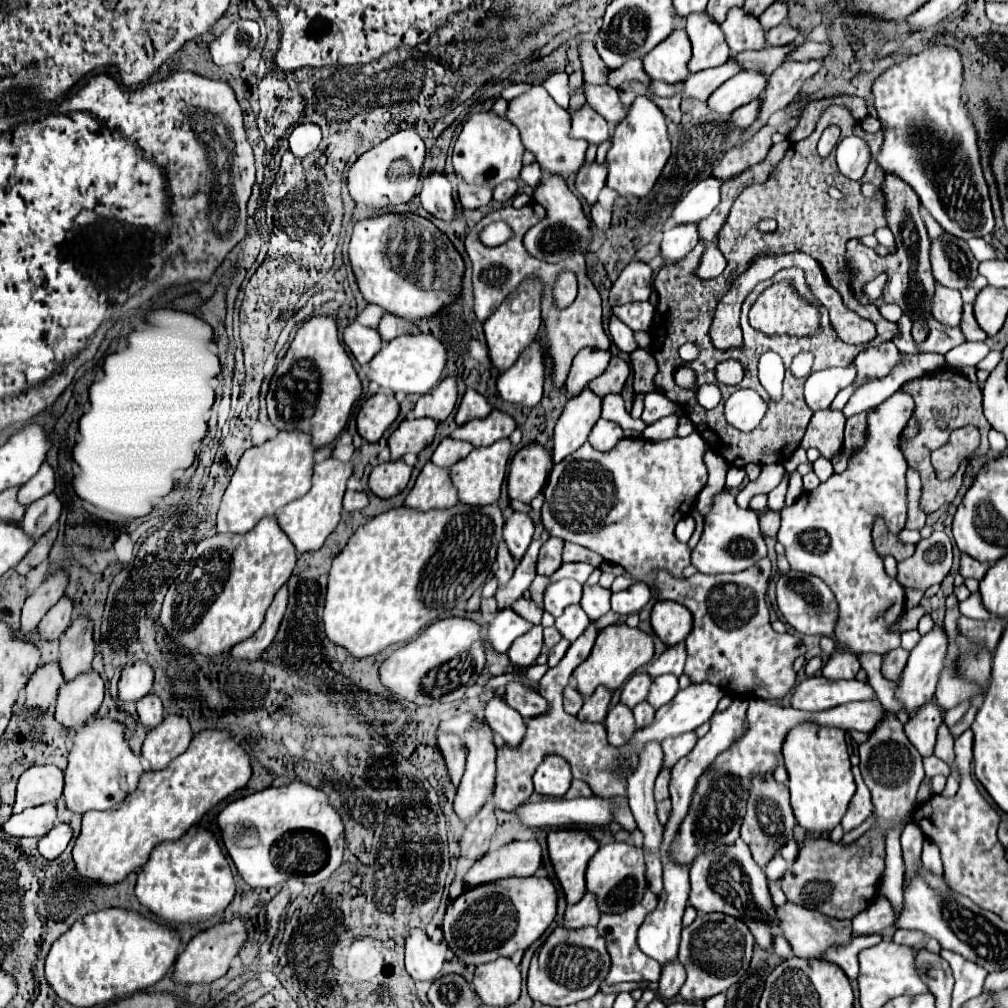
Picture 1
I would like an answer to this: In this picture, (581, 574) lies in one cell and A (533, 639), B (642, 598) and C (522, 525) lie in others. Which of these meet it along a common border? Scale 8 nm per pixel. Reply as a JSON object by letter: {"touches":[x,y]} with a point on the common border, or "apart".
{"A":"apart","B":"apart","C":"apart"}

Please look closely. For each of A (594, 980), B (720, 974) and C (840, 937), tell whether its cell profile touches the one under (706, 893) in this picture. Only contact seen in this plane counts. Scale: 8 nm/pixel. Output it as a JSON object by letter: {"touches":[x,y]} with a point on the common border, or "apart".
{"A":"apart","B":{"touches":[736,918]},"C":{"touches":[775,915]}}

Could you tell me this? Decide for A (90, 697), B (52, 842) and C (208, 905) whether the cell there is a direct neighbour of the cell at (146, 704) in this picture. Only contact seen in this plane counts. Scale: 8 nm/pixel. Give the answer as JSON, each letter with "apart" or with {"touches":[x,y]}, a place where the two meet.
{"A":"apart","B":"apart","C":"apart"}

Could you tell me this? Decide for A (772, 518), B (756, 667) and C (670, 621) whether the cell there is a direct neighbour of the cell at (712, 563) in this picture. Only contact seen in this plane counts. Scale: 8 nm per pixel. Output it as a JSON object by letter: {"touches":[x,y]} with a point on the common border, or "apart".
{"A":{"touches":[759,526]},"B":{"touches":[733,572]},"C":"apart"}

